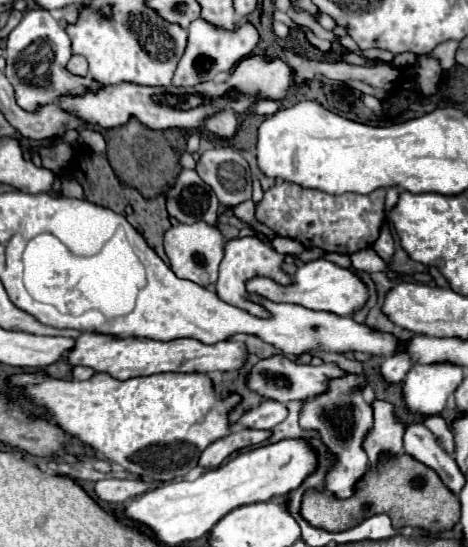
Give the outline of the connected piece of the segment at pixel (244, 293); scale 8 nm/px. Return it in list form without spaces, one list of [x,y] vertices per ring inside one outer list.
[[[240,237],[226,241],[226,253],[220,265],[220,277],[216,281],[216,293],[220,299],[224,299],[230,305],[236,305],[256,317],[270,317],[270,311],[266,307],[260,307],[258,303],[250,301],[250,293],[246,289],[246,283],[254,277],[268,277],[276,281],[278,285],[292,285],[294,279],[282,269],[282,255],[276,253],[270,245],[260,241],[258,237]]]

